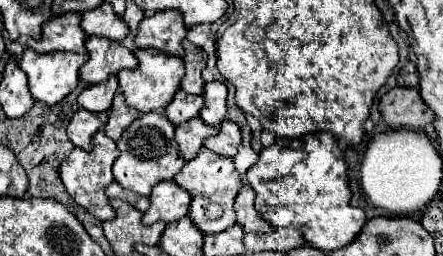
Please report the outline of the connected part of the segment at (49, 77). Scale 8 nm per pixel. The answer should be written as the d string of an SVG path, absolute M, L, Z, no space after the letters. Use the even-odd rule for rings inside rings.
M26 48L20 68L28 76L28 88L34 100L44 104L56 104L70 94L78 84L78 70L86 64L86 54L58 52L58 54L36 54Z

